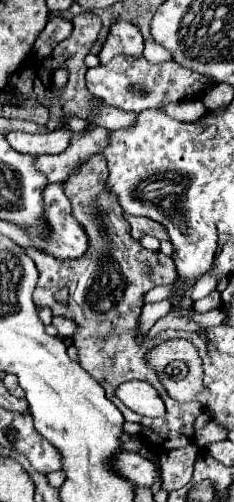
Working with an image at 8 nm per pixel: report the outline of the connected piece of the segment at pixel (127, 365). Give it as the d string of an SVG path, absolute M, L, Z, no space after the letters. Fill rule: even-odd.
M96 153L82 163L82 169L78 169L78 173L70 175L62 183L66 197L70 197L74 219L86 229L90 249L86 251L86 255L66 261L56 261L51 255L36 249L28 249L26 255L36 263L40 273L38 285L34 289L34 303L48 305L52 307L54 315L74 319L80 325L80 329L72 337L78 349L80 365L96 381L100 381L100 385L106 389L108 399L122 411L126 421L136 421L144 425L142 437L146 445L150 445L156 451L160 451L160 447L168 447L168 451L172 451L192 443L192 425L194 419L202 413L202 405L198 401L180 403L168 395L158 371L150 369L146 361L146 353L152 347L156 347L158 340L142 339L136 331L136 321L144 305L144 293L156 285L172 283L176 279L176 269L170 257L162 255L160 251L148 251L130 237L130 225L126 225L124 211L118 205L118 197L114 197L114 193L110 193L110 187L106 185L106 177L106 161L102 161L102 155ZM146 267L150 267L152 271L146 273ZM62 287L68 289L68 303L58 303L54 299L56 291L60 291ZM132 379L156 381L156 391L166 403L166 415L162 419L148 419L130 411L114 395L120 381Z

